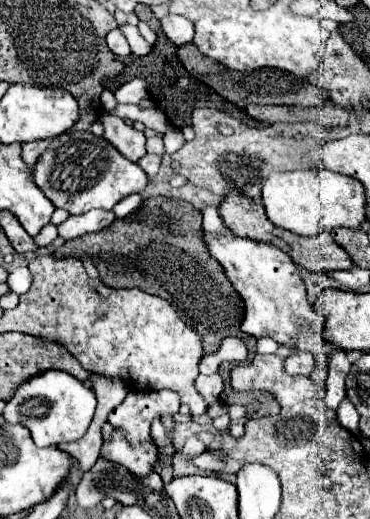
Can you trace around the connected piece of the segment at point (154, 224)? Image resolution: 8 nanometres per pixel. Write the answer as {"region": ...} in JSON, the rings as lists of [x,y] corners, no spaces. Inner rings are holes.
{"region":[[[149,197],[129,217],[115,219],[109,229],[65,241],[65,245],[55,251],[55,257],[81,257],[85,253],[91,255],[101,281],[105,281],[107,287],[139,287],[145,293],[169,301],[179,317],[199,333],[205,355],[217,353],[221,341],[235,335],[247,345],[249,357],[255,357],[255,339],[239,331],[243,313],[241,297],[237,297],[217,261],[209,257],[209,251],[201,241],[201,213],[191,203],[167,197]],[[173,229],[177,229],[179,235],[175,235]]]}

